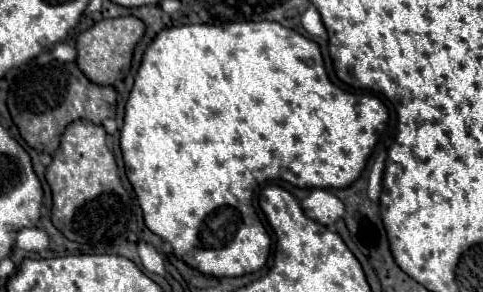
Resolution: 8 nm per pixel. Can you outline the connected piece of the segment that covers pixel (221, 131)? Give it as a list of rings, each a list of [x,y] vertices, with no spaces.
[[[269,20],[233,22],[227,26],[189,24],[189,26],[175,26],[161,30],[149,44],[125,106],[125,124],[121,128],[121,150],[127,176],[137,192],[147,228],[159,234],[163,240],[167,240],[173,246],[175,256],[199,272],[213,276],[243,276],[263,268],[267,264],[271,248],[269,232],[265,230],[263,222],[259,220],[253,208],[255,188],[267,180],[285,180],[299,188],[345,188],[353,184],[361,176],[373,146],[377,144],[381,132],[385,130],[387,116],[389,116],[387,106],[375,94],[347,92],[341,86],[333,84],[325,72],[325,62],[319,44],[291,28],[281,26],[279,22],[269,22]]]

